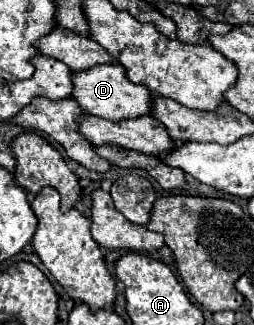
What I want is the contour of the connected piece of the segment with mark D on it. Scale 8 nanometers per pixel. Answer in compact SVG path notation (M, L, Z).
M100 64L100 66L94 66L90 70L74 72L72 82L76 84L76 94L72 94L72 98L88 114L94 114L94 116L100 116L100 118L106 118L112 122L152 114L154 98L152 98L150 90L144 84L130 82L126 72L124 72L124 66L120 66L120 64Z

